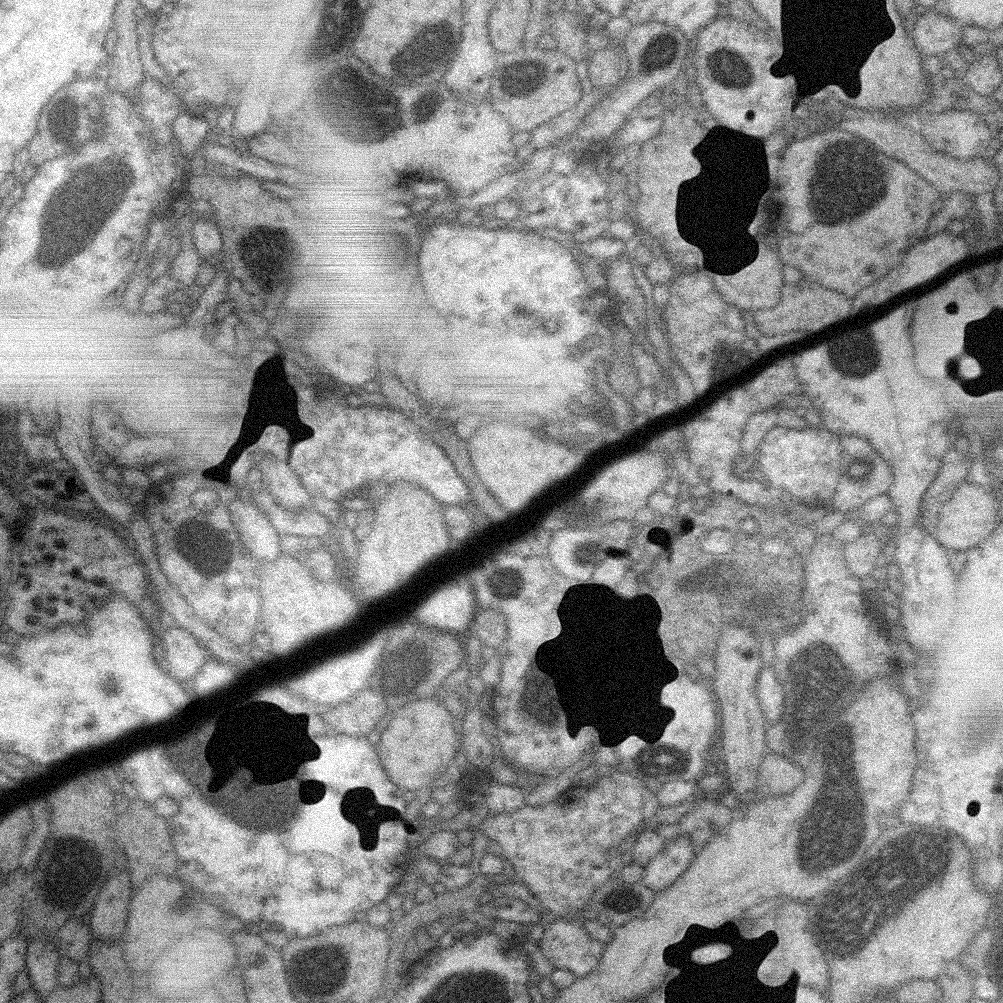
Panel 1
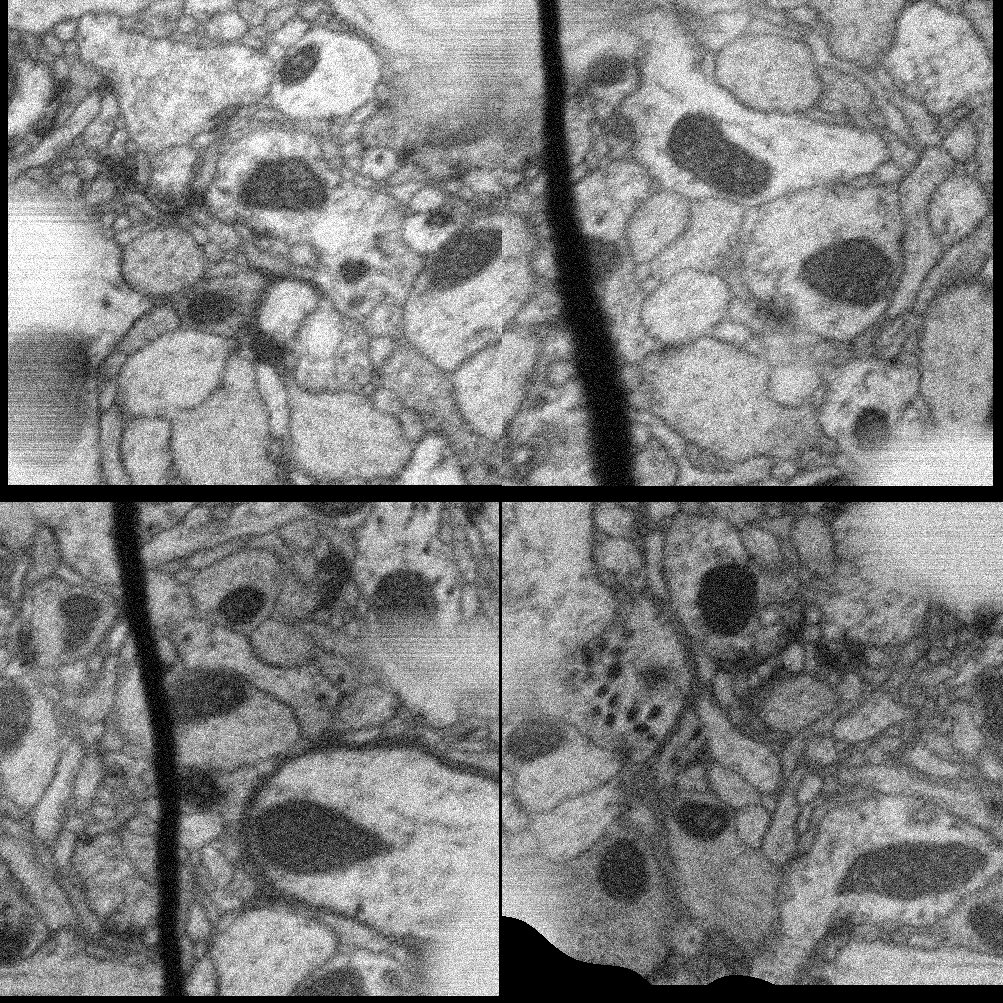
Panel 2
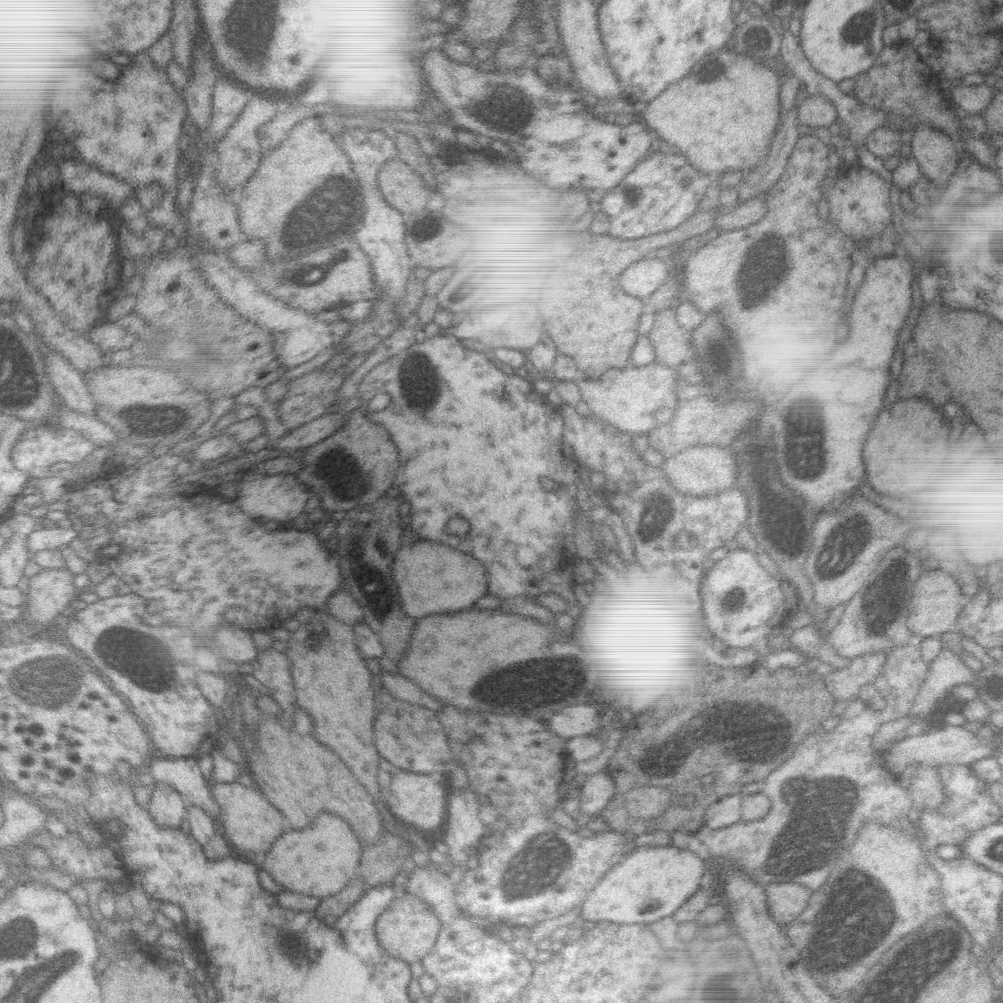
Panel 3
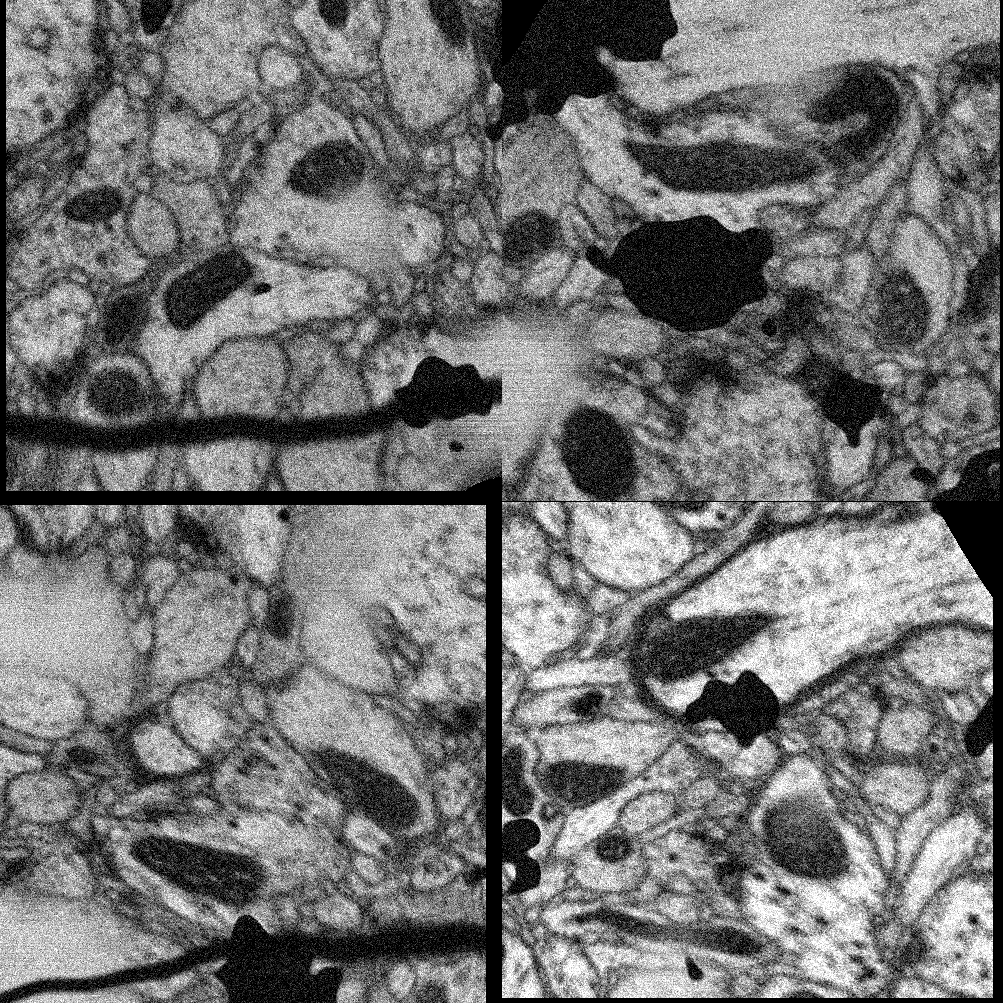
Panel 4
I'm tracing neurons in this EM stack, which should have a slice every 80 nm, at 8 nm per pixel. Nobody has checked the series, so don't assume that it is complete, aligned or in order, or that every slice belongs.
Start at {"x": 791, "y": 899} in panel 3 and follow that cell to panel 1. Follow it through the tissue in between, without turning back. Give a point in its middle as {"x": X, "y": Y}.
{"x": 776, "y": 776}

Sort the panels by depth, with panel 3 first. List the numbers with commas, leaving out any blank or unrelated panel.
3, 4, 2, 1

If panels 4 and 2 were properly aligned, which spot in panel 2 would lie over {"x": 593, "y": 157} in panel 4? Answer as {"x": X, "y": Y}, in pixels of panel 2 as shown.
{"x": 784, "y": 892}

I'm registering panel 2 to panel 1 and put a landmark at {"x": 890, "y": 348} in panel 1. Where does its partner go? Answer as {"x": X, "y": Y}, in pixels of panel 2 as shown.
{"x": 723, "y": 110}

